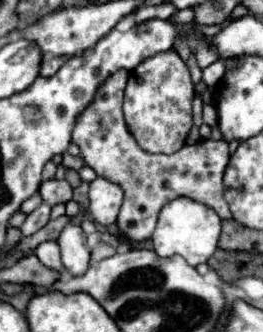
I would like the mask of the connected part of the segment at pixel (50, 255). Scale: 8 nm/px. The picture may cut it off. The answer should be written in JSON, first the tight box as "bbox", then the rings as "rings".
{"bbox":[35,241,63,269],"rings":[[[45,241],[45,243],[41,243],[41,245],[35,249],[35,255],[41,259],[43,265],[47,265],[47,267],[51,267],[51,269],[63,269],[61,251],[59,251],[57,241]]]}

